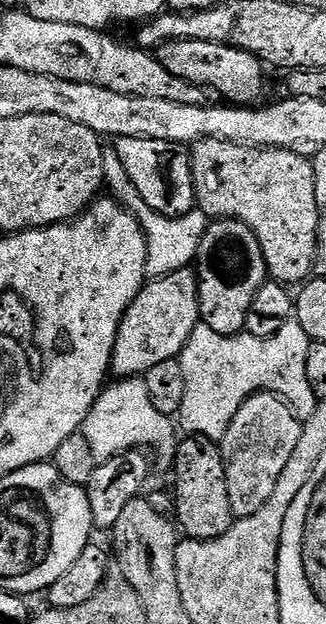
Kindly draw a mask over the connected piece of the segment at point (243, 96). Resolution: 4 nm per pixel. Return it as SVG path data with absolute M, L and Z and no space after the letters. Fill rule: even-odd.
M167 41L159 50L159 60L179 79L222 93L226 102L242 107L253 107L265 93L265 73L262 62L247 51L229 45L216 45L210 41Z

